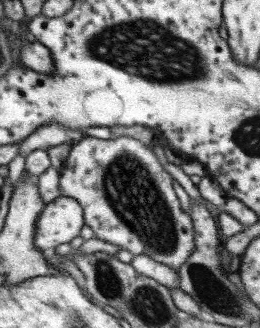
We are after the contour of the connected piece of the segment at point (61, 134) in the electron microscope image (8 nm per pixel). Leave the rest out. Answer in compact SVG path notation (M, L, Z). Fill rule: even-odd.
M56 122L43 123L24 138L18 147L17 154L25 156L34 149L48 149L66 142L69 142L69 145L73 144L73 137L67 127Z

